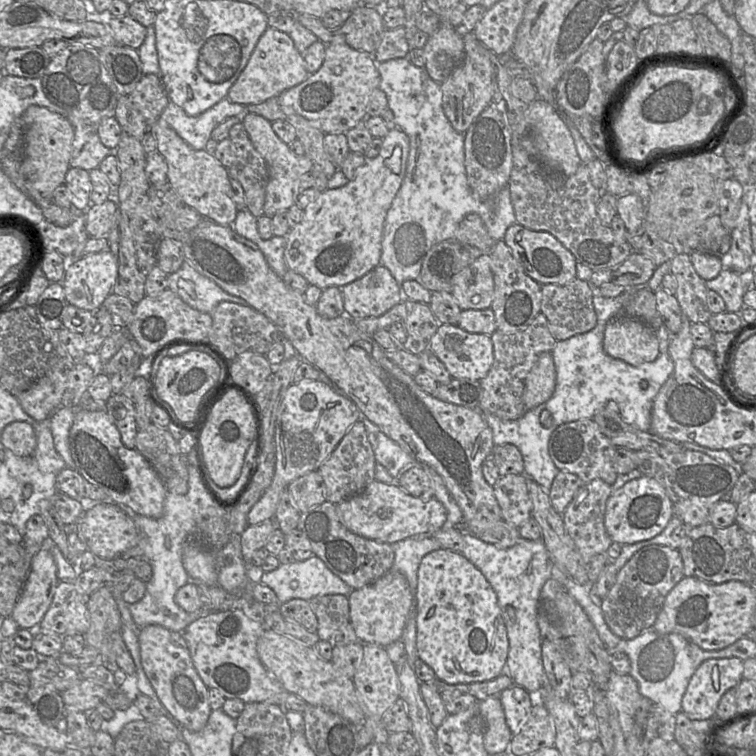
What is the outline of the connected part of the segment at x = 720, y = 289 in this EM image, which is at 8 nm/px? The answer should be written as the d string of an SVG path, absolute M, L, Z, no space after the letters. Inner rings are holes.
M725 267L716 278L705 281L705 285L723 298L725 312L733 313L739 313L744 307L744 294L754 288L750 284L750 270L747 275L740 275L729 267Z

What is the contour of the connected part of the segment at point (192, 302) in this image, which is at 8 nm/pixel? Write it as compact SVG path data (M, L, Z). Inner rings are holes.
M187 260L178 271L168 275L168 288L192 308L212 313L220 302L232 302L244 306L248 303L224 291L214 281L200 274Z

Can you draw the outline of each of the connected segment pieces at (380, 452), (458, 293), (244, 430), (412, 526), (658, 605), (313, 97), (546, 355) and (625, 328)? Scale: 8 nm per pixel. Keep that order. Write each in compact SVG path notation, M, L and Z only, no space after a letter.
M366 417L360 420L365 426L376 462L384 466L394 479L397 480L407 467L421 463L382 432L372 421Z
M483 253L462 270L450 292L463 310L481 310L491 307L494 279L490 268L490 255Z
M227 391L214 405L200 438L209 480L221 488L235 485L247 462L256 434L257 424L251 405L237 391Z
M377 480L361 492L337 504L343 524L351 532L381 543L393 544L417 534L434 534L447 520L447 510L435 498L424 500L404 491L398 484Z
M648 545L638 550L618 570L616 581L600 607L610 630L622 639L632 639L653 629L669 592L685 577L682 556L666 545Z
M335 34L332 42L325 45L325 57L319 70L281 93L278 100L282 105L292 107L325 134L345 134L367 117L369 97L380 84L378 62L373 54L350 47L342 34Z
M544 352L525 378L523 400L527 410L548 401L555 390L556 370L551 352Z
M620 314L605 327L603 349L613 358L640 366L658 357L659 342L650 326L639 319Z

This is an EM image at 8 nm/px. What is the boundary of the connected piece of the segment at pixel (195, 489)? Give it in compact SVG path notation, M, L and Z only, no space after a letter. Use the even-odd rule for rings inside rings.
M187 462L187 470L187 493L182 495L168 493L164 500L163 513L160 518L154 519L137 514L131 508L109 497L102 500L105 504L111 504L116 507L118 505L119 509L124 510L146 539L144 559L142 560L149 562L153 576L146 584L143 598L128 607L131 617L139 627L160 625L170 631L183 633L192 622L213 612L198 610L189 613L175 602L176 592L186 584L194 583L183 566L183 549L187 541L194 535L195 513L201 508L214 509L218 513L217 516L226 516L228 512L228 510L220 507L211 496L203 483L199 469Z

